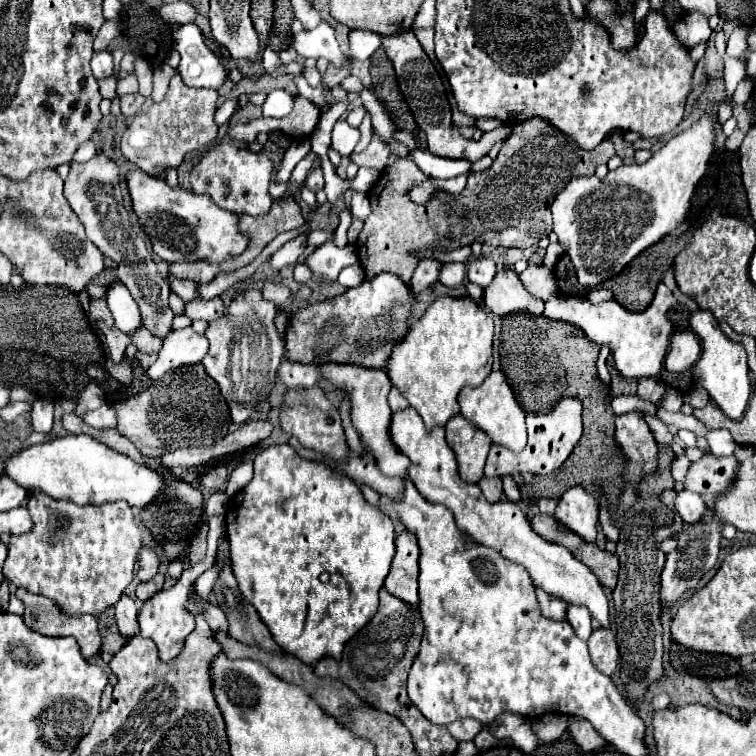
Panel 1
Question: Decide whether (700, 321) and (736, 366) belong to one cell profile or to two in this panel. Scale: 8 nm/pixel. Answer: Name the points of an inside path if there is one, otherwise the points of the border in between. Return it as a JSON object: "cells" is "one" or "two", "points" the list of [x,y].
{"cells":"one","points":[[735,371]]}

